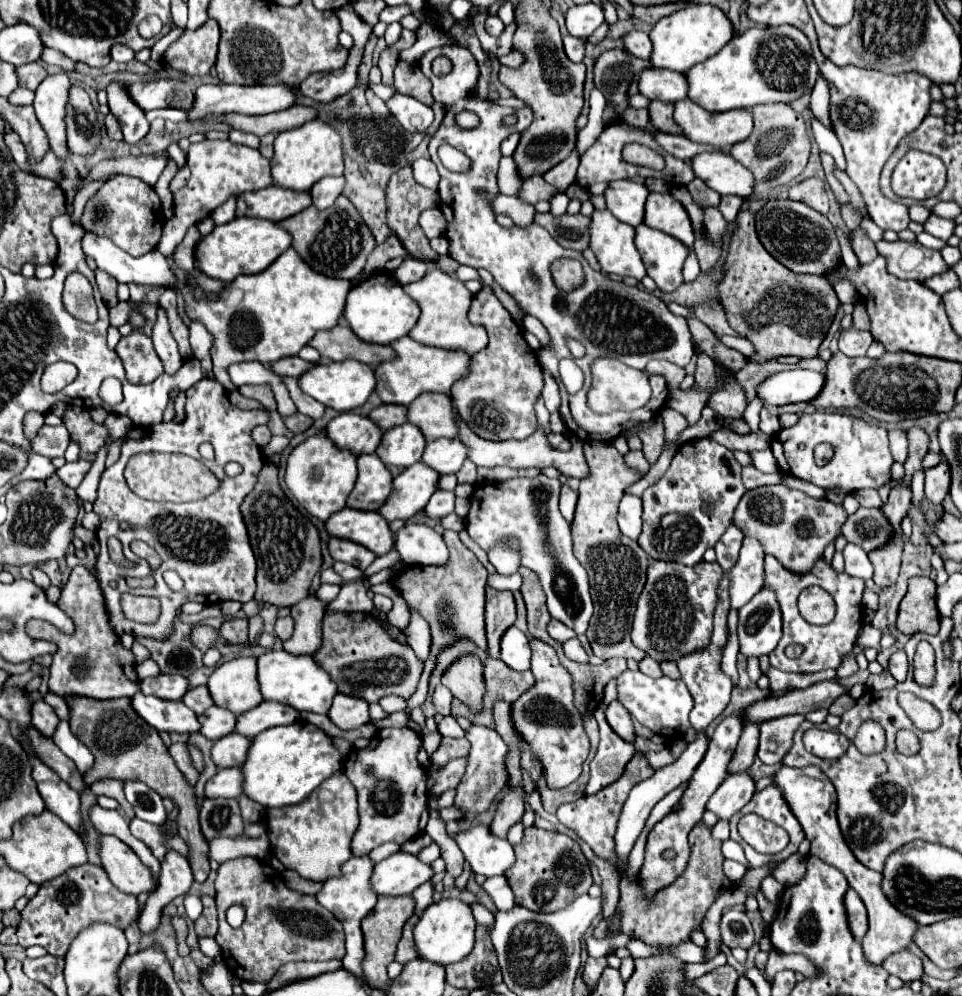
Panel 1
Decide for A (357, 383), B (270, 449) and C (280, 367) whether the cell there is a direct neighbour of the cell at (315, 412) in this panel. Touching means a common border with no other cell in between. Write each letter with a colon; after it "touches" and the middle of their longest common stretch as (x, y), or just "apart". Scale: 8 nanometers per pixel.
A: touches (308, 394)
B: apart
C: touches (289, 376)

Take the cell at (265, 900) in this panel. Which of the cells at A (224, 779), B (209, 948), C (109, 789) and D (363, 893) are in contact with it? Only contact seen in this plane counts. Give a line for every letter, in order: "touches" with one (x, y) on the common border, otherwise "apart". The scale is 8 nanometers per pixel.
A: apart
B: touches (218, 945)
C: apart
D: touches (337, 920)

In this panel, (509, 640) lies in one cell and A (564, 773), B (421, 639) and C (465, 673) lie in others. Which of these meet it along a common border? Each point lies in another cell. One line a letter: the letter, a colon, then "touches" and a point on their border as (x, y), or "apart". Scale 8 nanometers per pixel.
A: touches (531, 653)
B: apart
C: apart

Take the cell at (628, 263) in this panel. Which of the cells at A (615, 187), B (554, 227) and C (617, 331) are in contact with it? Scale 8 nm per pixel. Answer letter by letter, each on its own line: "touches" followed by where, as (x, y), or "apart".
A: touches (619, 219)
B: touches (588, 231)
C: touches (605, 273)

